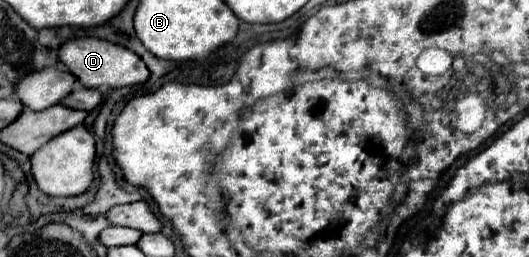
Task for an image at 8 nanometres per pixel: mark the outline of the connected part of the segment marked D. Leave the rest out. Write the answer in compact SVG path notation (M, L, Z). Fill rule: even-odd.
M82 37L82 39L72 39L64 43L64 47L60 47L60 61L82 81L84 87L106 85L110 89L118 89L118 87L142 85L150 77L148 67L134 51L94 37Z

